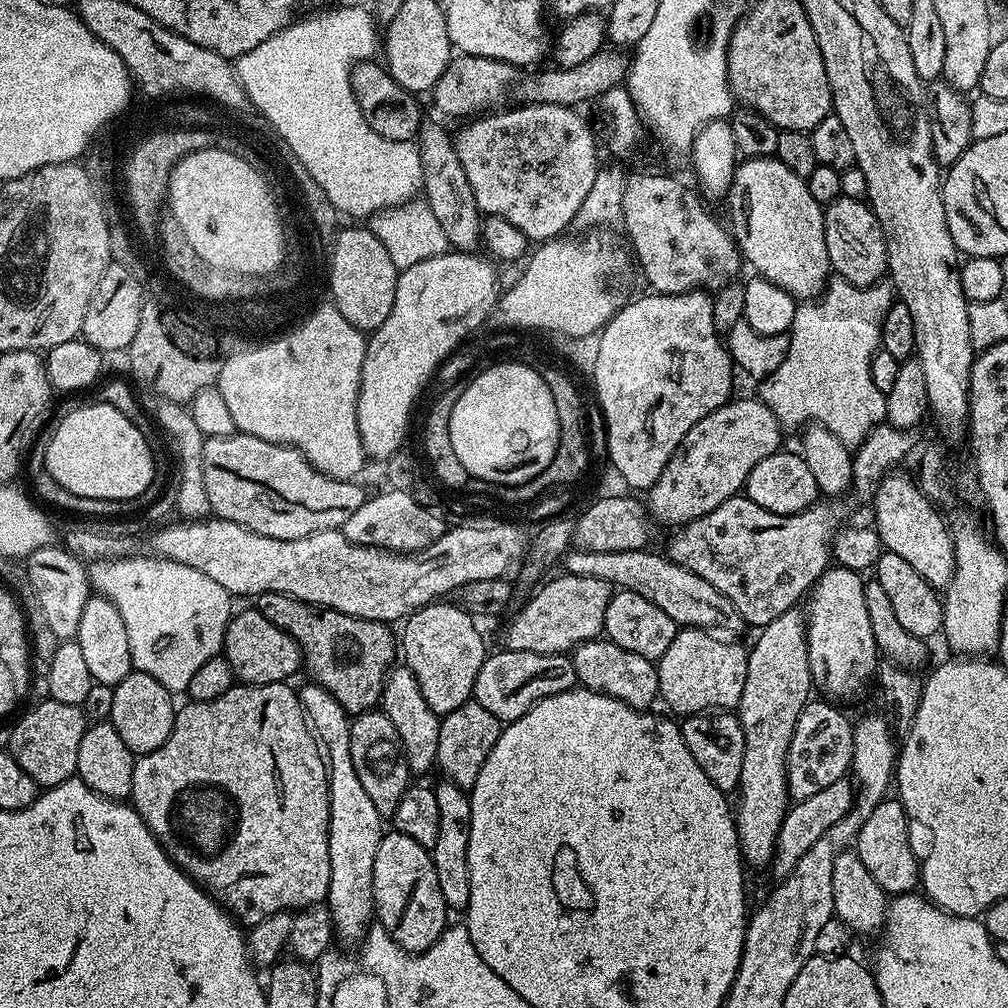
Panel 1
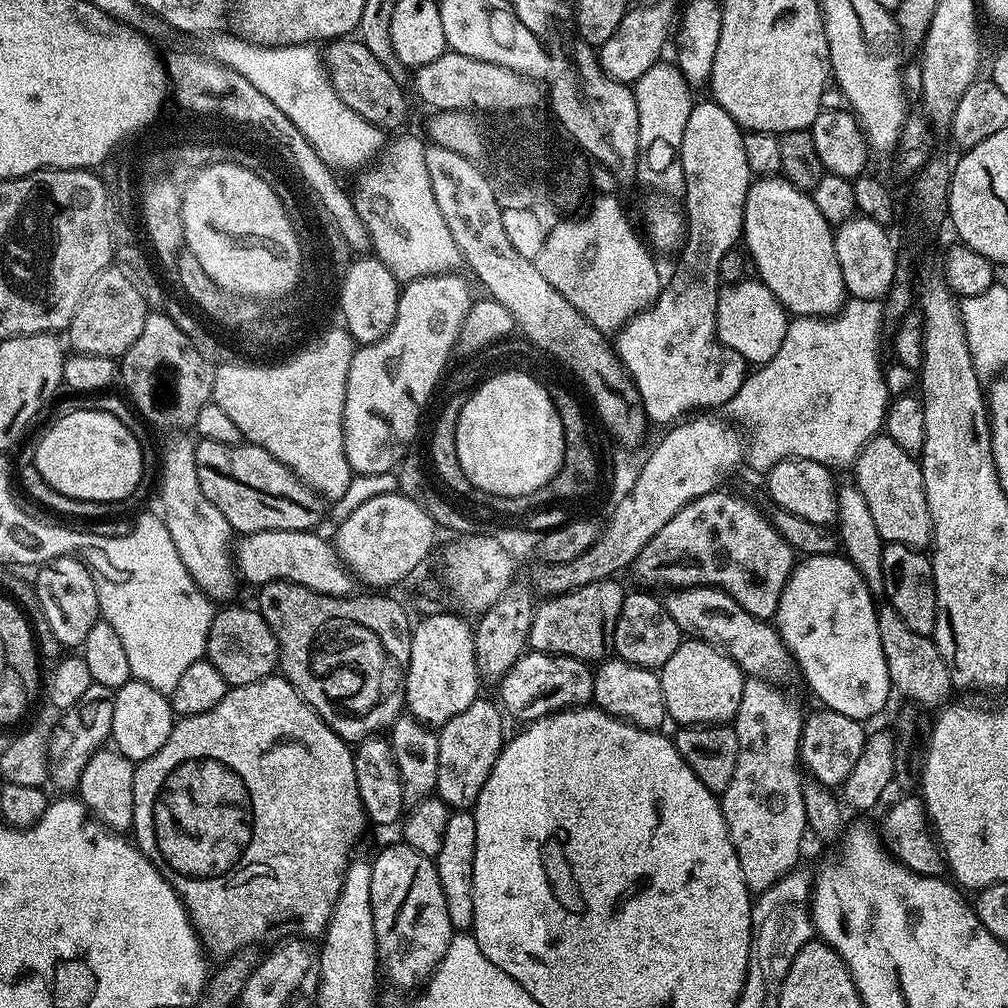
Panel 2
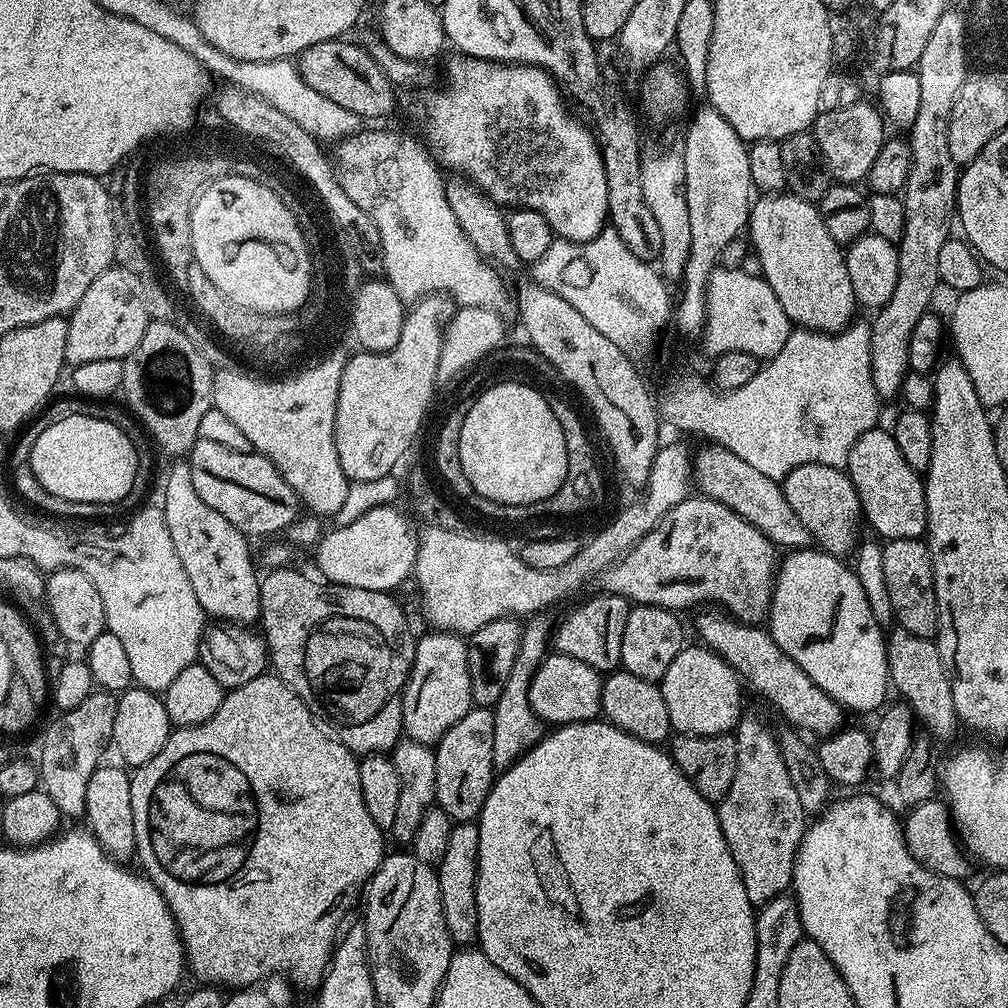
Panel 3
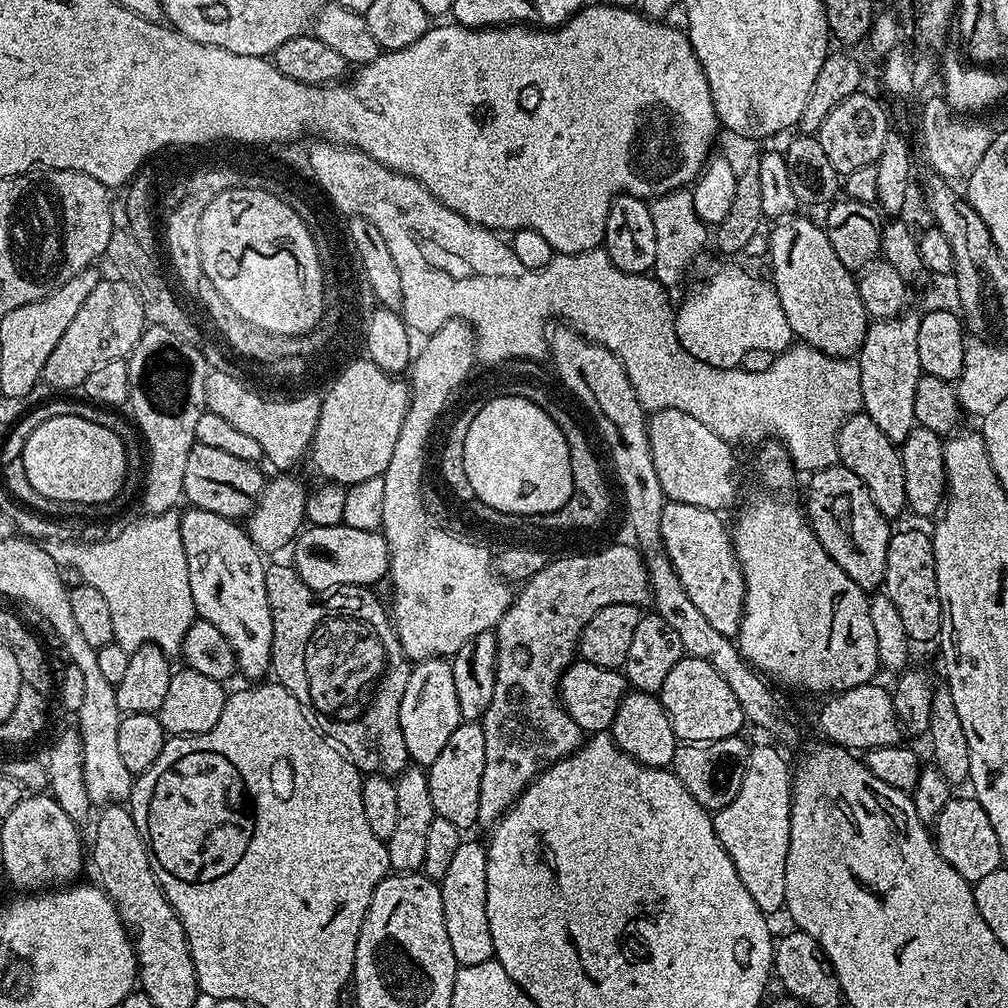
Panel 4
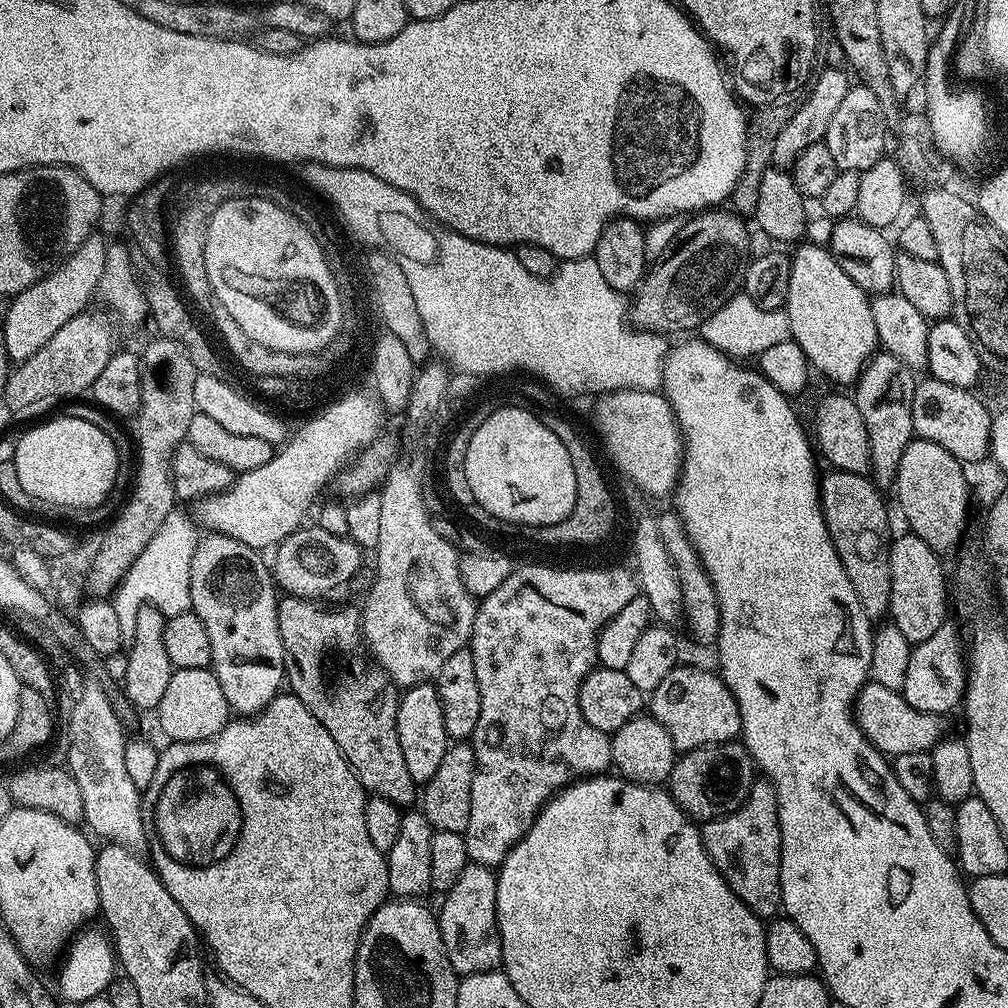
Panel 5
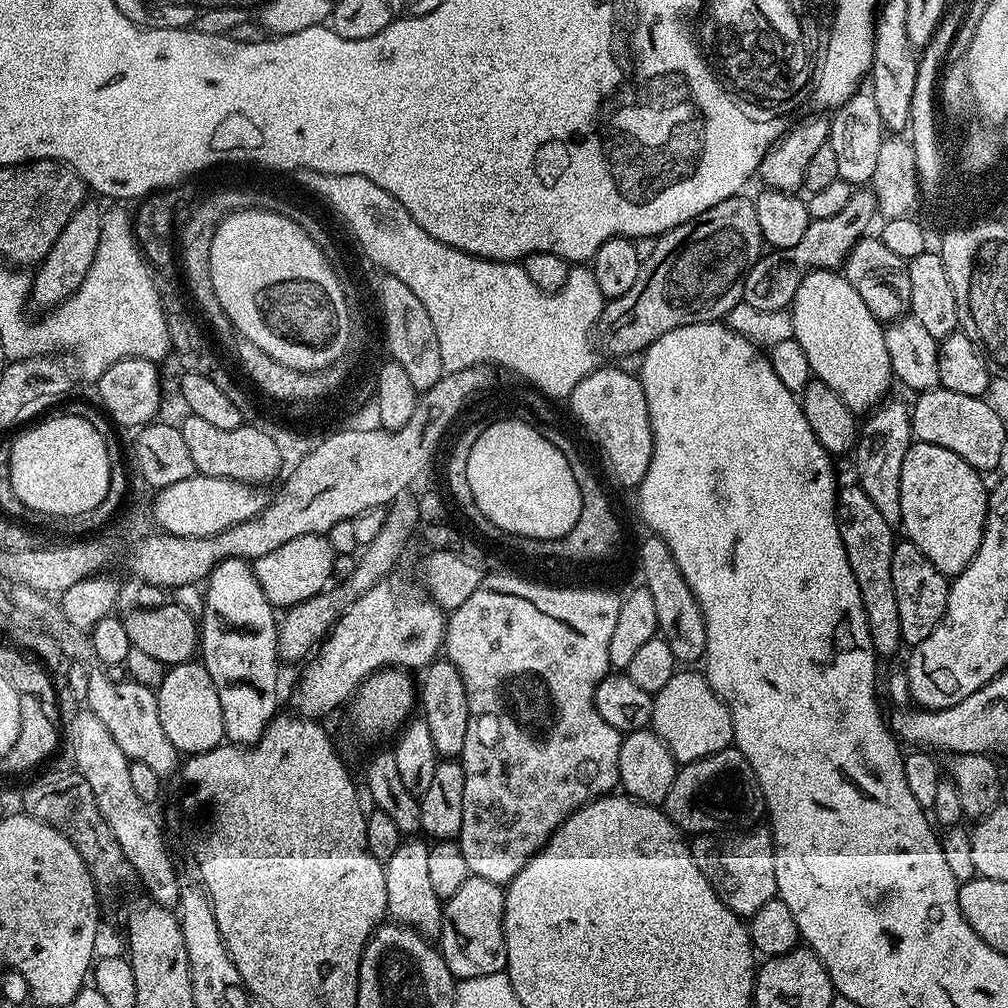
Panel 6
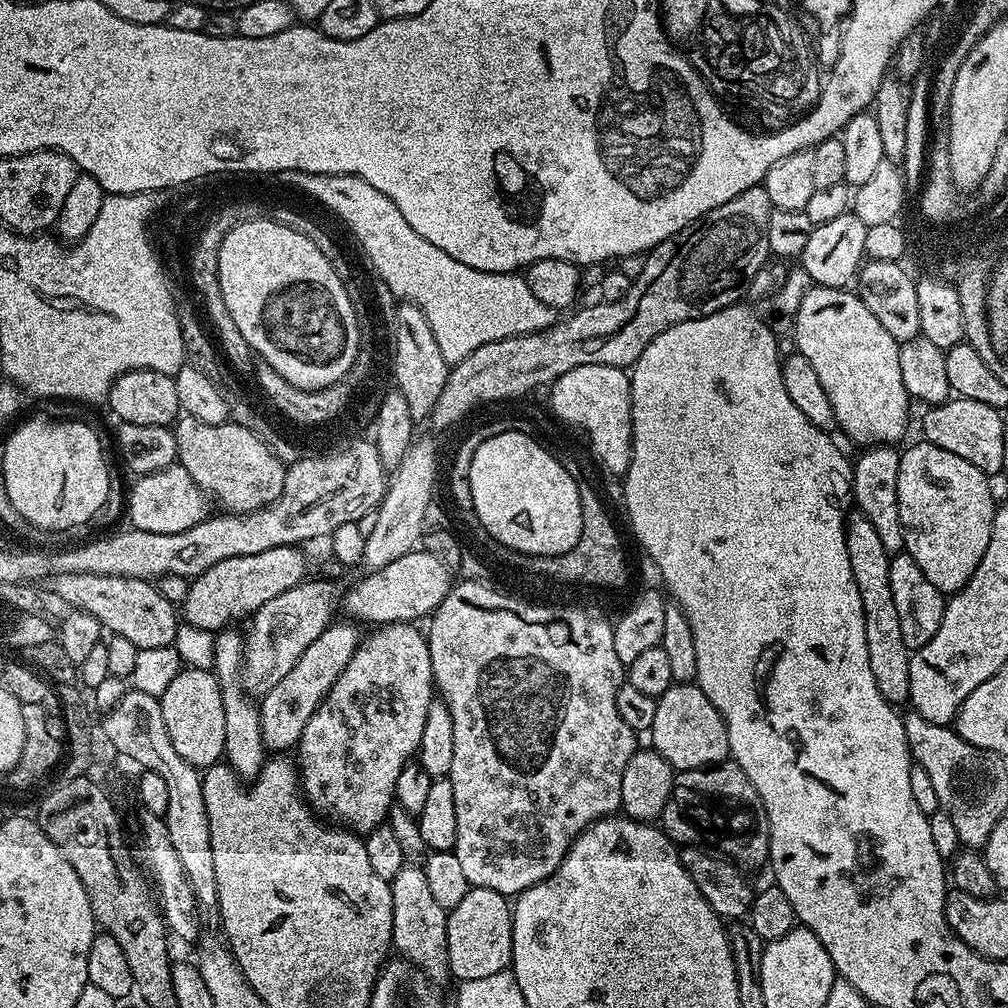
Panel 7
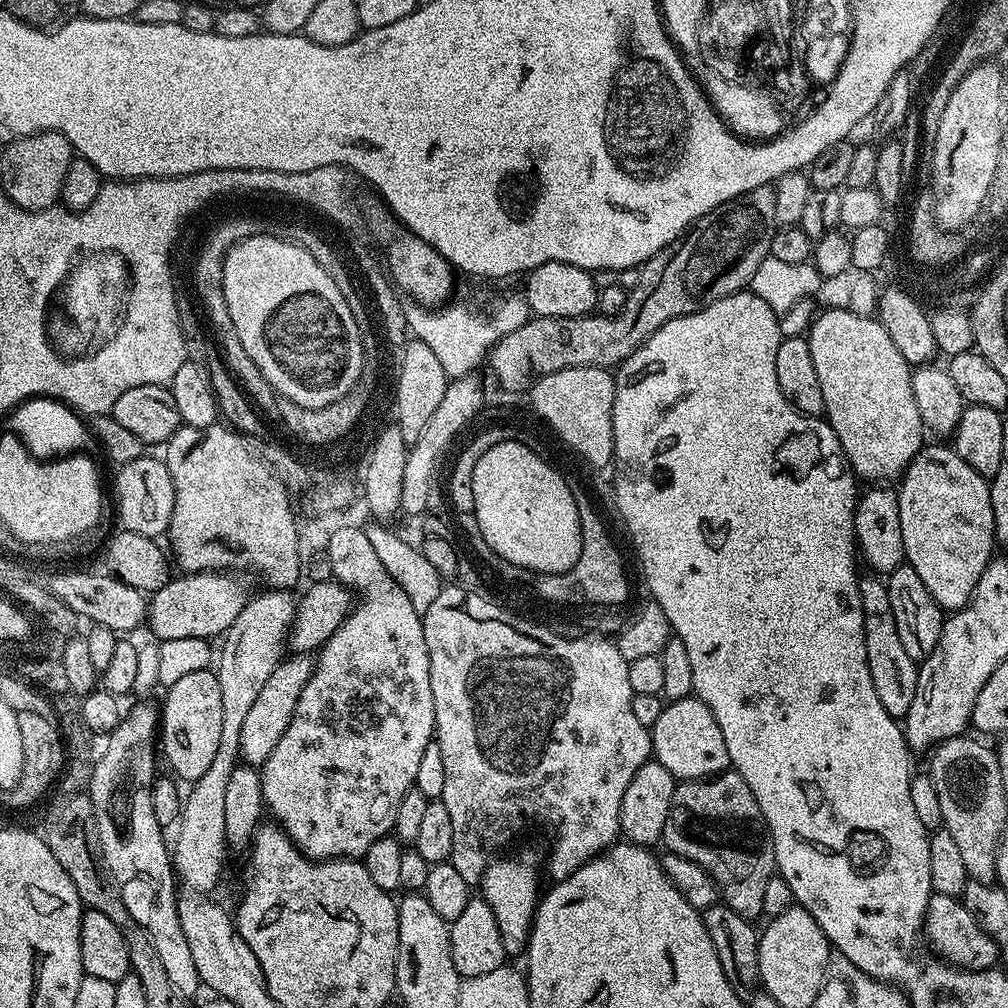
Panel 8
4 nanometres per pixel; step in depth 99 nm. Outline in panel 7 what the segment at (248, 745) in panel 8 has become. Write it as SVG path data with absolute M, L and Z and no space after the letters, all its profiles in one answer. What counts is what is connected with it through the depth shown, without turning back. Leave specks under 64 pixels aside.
M333 622L329 624L328 629L310 646L306 646L306 654L294 662L290 674L274 686L259 701L260 722L262 724L262 738L264 747L269 753L284 754L289 750L295 749L300 743L302 730L306 730L306 722L310 722L310 714L318 710L318 706L324 701L324 695L334 686L338 674L346 670L346 662L355 654L358 645L361 643L361 633L356 633L357 625L352 622Z

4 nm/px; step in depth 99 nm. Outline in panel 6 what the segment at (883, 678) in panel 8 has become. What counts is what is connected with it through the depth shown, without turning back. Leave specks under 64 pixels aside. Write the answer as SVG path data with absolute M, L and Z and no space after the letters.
M849 482L845 488L843 485L836 493L836 521L850 570L854 570L854 582L858 582L858 594L862 598L872 648L877 657L892 656L902 648L898 598L894 598L894 578L890 574L890 562L896 549L892 540L893 525L888 524L882 514L878 514L878 506L870 502L866 490L862 490L855 482Z

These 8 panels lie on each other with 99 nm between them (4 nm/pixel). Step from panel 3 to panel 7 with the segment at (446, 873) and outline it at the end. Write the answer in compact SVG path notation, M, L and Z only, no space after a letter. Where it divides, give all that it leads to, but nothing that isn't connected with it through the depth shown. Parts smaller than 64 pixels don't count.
M469 887L466 898L462 898L462 902L458 902L458 906L454 906L448 912L446 946L450 954L448 971L453 977L457 976L457 981L463 982L474 978L486 978L489 974L498 974L505 971L512 963L512 951L514 950L512 904L509 897L498 894L498 890Z

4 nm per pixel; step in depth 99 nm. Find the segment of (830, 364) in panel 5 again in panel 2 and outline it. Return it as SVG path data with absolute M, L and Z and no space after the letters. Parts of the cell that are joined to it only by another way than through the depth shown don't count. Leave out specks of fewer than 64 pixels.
M773 174L767 178L756 178L753 179L752 185L748 188L748 193L746 194L746 202L744 203L744 230L742 233L742 244L743 247L748 247L747 255L750 257L752 255L752 260L754 263L756 263L756 272L755 275L759 278L760 281L763 282L769 288L769 290L772 291L772 293L778 298L778 302L781 304L781 306L784 307L793 317L799 318L801 316L835 316L837 312L840 311L841 308L844 307L846 303L846 293L844 290L844 279L842 278L842 266L838 266L838 254L834 250L834 242L836 241L836 237L834 235L834 228L833 225L829 224L828 220L826 218L822 218L822 210L818 210L818 206L814 206L814 202L812 201L811 195L805 189L802 188L796 188L789 182L789 180L785 180L781 178L779 175Z

